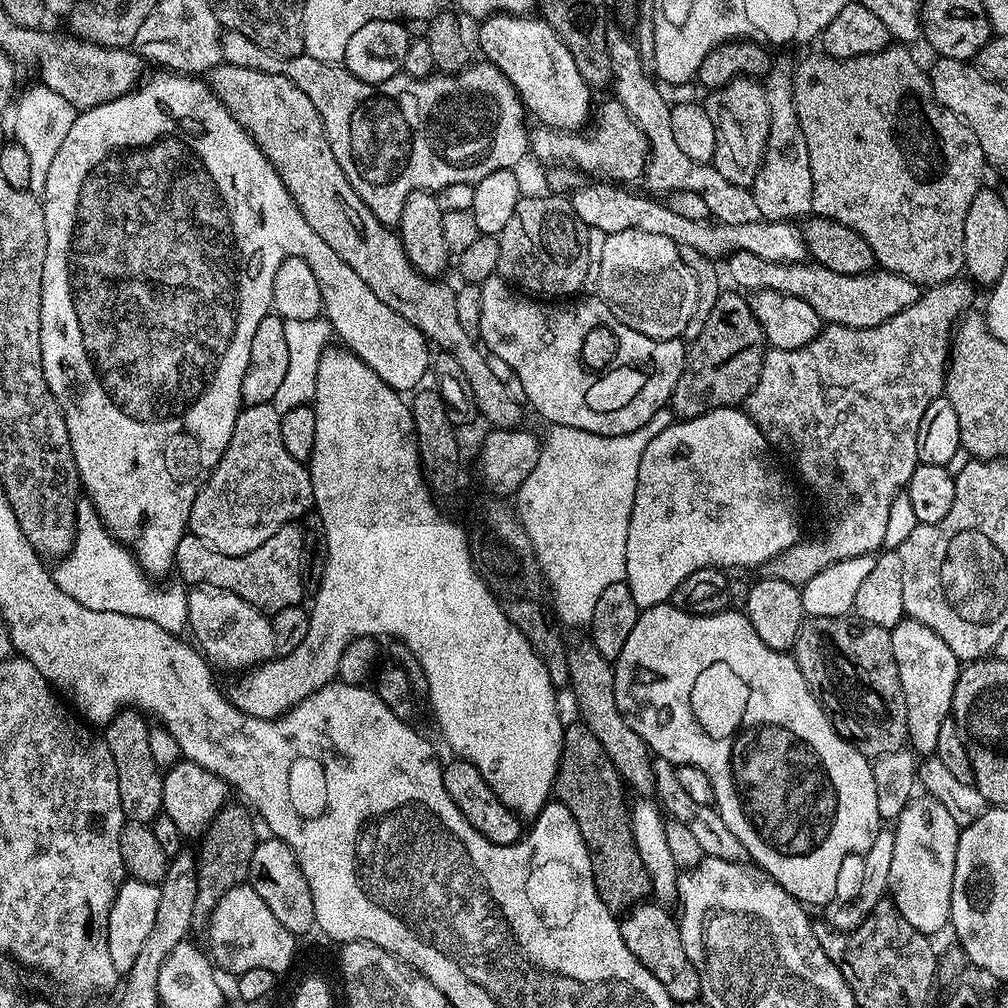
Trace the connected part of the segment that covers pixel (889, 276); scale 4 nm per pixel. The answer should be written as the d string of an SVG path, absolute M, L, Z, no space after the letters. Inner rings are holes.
M739 251L728 256L726 263L728 263L727 279L729 276L737 284L733 284L737 289L748 294L758 290L778 290L782 294L802 298L802 302L810 302L810 306L814 306L821 321L828 324L876 328L882 322L894 318L894 314L902 314L902 310L914 306L914 302L918 302L922 294L921 285L910 282L910 278L902 278L902 274L883 270L851 276L838 274L815 262L785 264L780 258L776 262L768 262L756 254Z

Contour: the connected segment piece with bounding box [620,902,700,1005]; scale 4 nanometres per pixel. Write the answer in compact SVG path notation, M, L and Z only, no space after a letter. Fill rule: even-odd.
M641 902L635 908L623 913L620 920L620 933L622 942L626 942L626 950L662 982L666 994L677 1005L688 1004L700 1000L700 983L698 982L698 970L694 970L694 962L686 958L686 950L682 946L680 937L680 925L675 915L668 913L667 907L659 903Z

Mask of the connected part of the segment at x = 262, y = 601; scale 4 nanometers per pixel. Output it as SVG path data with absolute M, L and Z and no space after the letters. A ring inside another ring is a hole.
M299 523L283 524L258 550L250 550L250 554L227 556L212 551L197 536L186 534L182 542L178 542L174 572L185 585L195 586L209 584L218 586L227 592L238 594L250 606L271 614L300 604L304 596L304 576L300 573L300 563L304 560L304 532Z

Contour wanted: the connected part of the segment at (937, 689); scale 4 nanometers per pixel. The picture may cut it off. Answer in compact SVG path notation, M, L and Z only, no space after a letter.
M899 620L891 628L894 662L898 662L898 678L902 678L902 694L906 694L906 726L908 727L908 744L912 752L927 758L935 753L938 746L938 733L942 722L952 715L954 686L960 677L962 661L956 657L954 650L922 622Z

